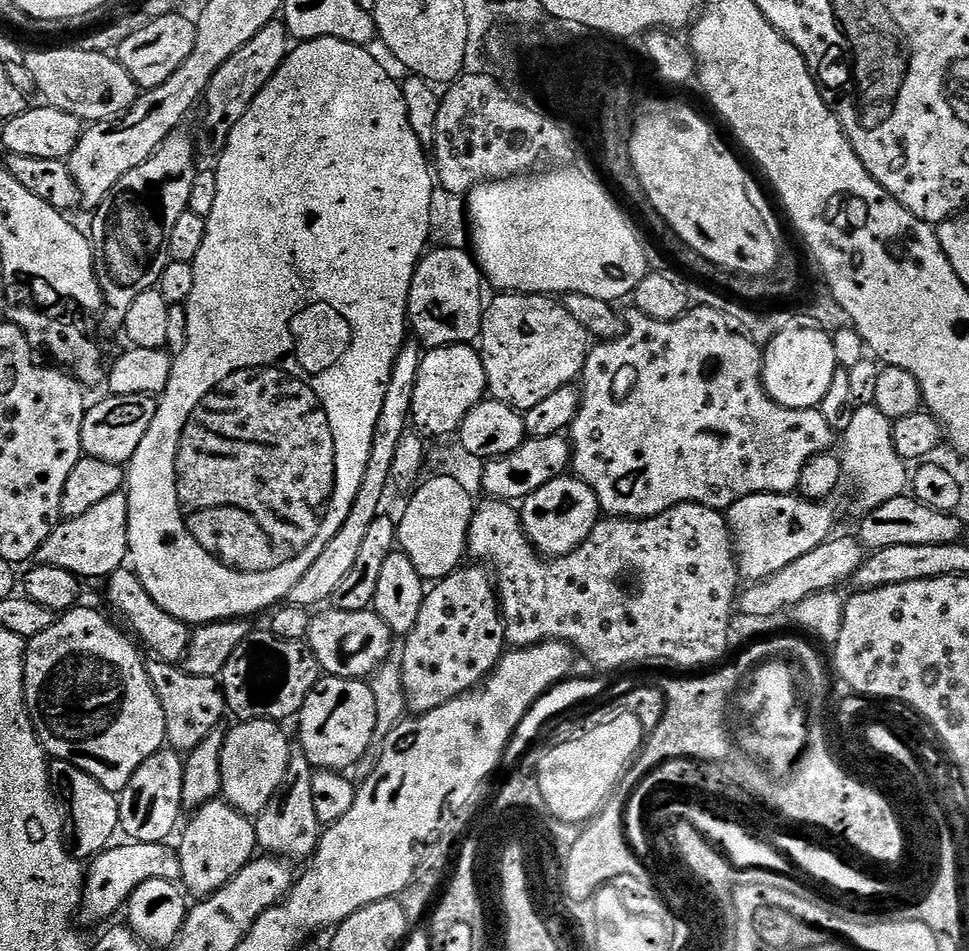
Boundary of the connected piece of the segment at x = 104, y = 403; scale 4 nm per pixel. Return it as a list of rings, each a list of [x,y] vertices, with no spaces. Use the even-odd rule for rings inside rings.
[[[108,394],[105,397],[105,400],[98,401],[93,408],[91,405],[85,411],[80,446],[85,456],[102,458],[102,462],[124,466],[131,460],[134,450],[138,450],[138,442],[146,438],[146,430],[150,430],[150,422],[154,422],[157,401],[142,394]]]

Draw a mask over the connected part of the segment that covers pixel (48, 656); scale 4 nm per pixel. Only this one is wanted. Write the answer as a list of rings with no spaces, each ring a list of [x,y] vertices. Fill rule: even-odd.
[[[77,606],[69,608],[56,619],[54,626],[50,626],[50,630],[27,641],[24,649],[24,704],[28,707],[28,717],[32,719],[36,737],[40,740],[44,751],[52,760],[65,760],[78,766],[78,770],[90,774],[90,778],[102,782],[102,786],[106,786],[106,790],[117,794],[123,792],[132,775],[138,770],[138,766],[142,766],[142,762],[146,762],[146,758],[161,751],[166,744],[166,714],[162,714],[162,702],[158,702],[158,694],[154,694],[154,686],[150,682],[145,657],[140,657],[141,649],[123,631],[121,632],[102,613],[95,612],[92,608]]]

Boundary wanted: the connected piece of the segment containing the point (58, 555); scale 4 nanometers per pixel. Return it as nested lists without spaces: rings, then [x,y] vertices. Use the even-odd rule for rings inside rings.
[[[127,491],[110,494],[110,498],[86,510],[86,514],[61,519],[50,538],[36,551],[35,559],[46,566],[58,566],[58,570],[70,570],[70,574],[85,581],[96,580],[99,576],[106,578],[114,570],[125,567],[129,559]]]

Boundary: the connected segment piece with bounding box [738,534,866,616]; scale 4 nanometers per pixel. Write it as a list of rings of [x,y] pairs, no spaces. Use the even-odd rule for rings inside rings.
[[[833,535],[814,546],[810,554],[802,554],[802,558],[790,562],[790,566],[782,566],[782,570],[762,581],[749,583],[738,596],[739,615],[741,612],[744,616],[776,616],[783,608],[791,610],[798,602],[814,594],[839,589],[839,584],[851,581],[858,566],[862,566],[865,555],[865,547],[855,535]]]

